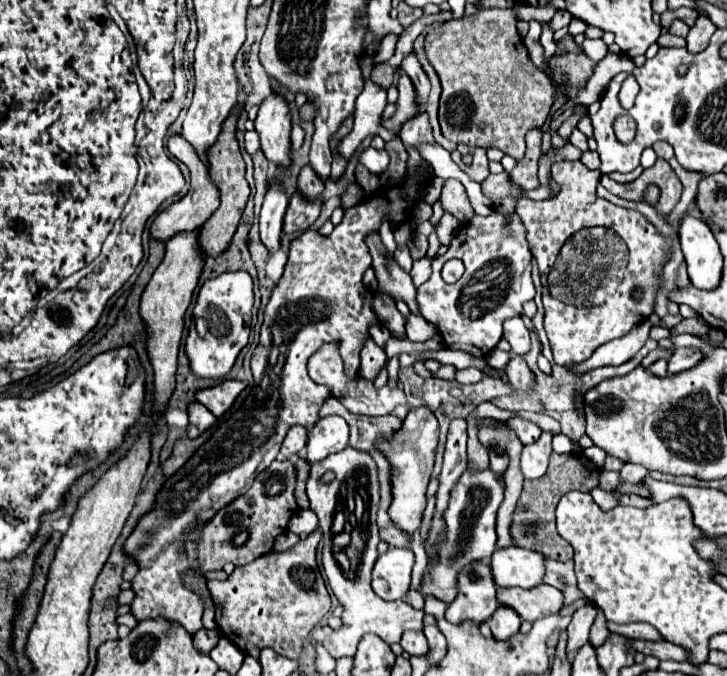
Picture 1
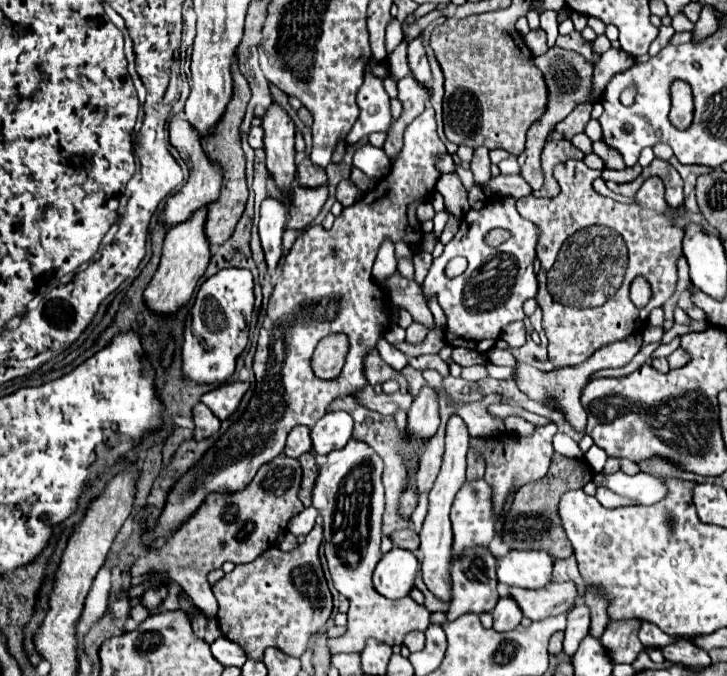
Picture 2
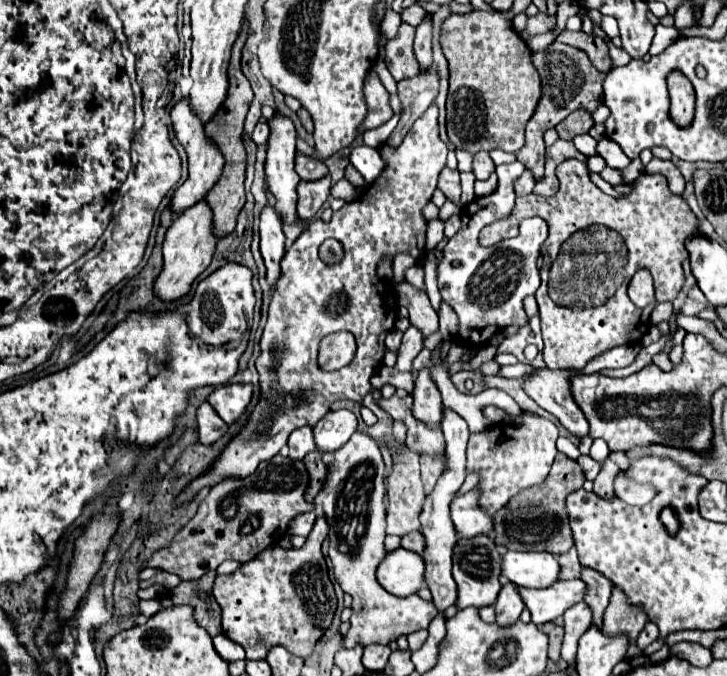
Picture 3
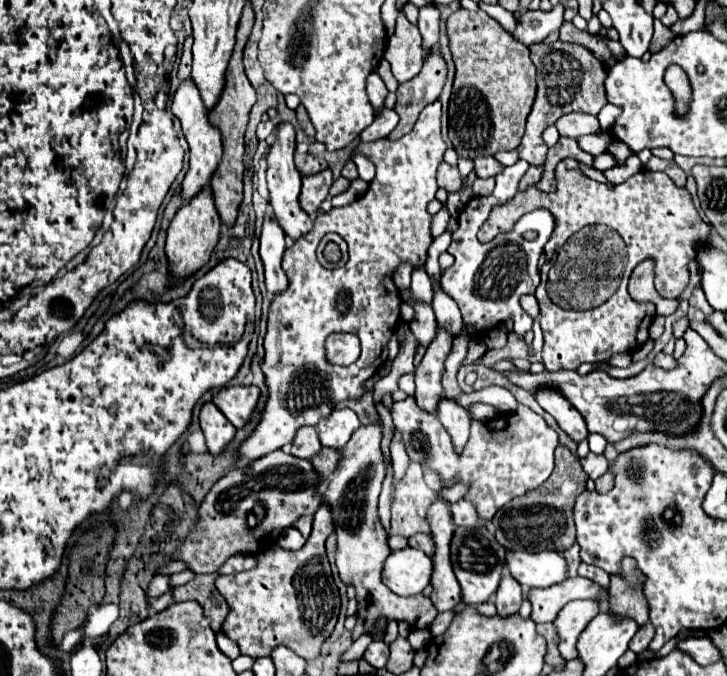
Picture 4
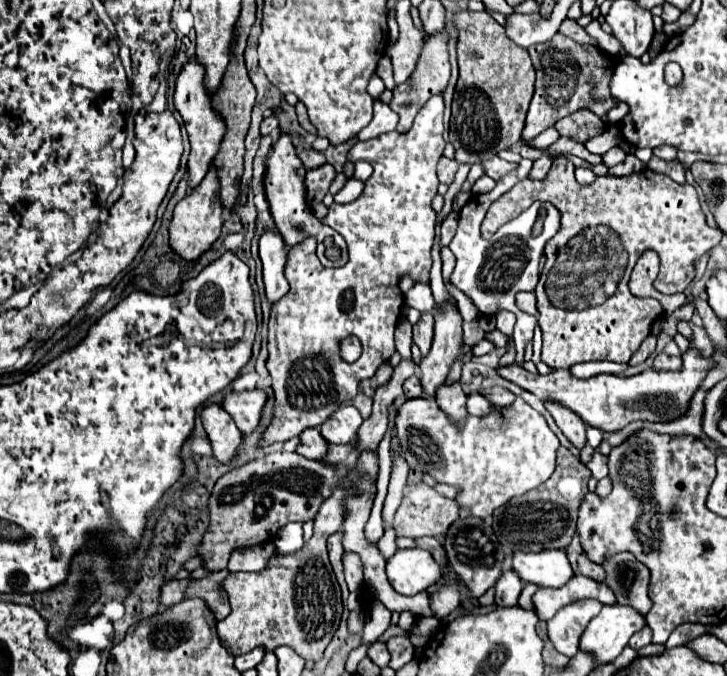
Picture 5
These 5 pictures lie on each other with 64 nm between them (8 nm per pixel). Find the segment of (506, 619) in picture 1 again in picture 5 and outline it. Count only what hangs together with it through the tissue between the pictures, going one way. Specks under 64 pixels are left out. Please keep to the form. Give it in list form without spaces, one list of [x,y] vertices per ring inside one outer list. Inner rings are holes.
[[[504,570],[496,582],[496,604],[498,606],[516,606],[522,590],[522,580],[514,570]]]

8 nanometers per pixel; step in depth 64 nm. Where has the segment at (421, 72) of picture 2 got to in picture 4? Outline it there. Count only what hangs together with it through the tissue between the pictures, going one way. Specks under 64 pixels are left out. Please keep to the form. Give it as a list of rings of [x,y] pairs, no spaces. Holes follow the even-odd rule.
[[[426,4],[420,8],[418,28],[422,34],[422,48],[424,52],[428,52],[438,42],[438,32],[440,32],[440,10],[436,4]]]

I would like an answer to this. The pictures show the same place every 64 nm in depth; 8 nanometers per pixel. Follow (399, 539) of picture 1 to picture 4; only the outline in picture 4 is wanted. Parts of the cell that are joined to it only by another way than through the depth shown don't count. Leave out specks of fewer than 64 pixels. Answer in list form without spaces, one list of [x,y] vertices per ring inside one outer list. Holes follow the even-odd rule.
[[[418,534],[418,536],[412,536],[412,538],[408,538],[408,542],[410,542],[412,548],[418,548],[418,550],[426,552],[428,556],[434,554],[434,542],[432,542],[432,536],[430,536],[430,534]]]

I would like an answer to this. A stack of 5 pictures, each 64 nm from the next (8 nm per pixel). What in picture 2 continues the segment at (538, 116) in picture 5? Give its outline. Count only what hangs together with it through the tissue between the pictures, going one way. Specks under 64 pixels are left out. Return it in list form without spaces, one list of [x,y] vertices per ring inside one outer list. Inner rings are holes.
[[[552,46],[552,48],[548,48],[546,54],[536,56],[534,64],[544,74],[546,88],[548,88],[548,104],[546,104],[546,112],[530,126],[528,136],[526,136],[526,148],[518,156],[518,164],[522,168],[520,176],[532,186],[532,190],[538,190],[538,188],[542,188],[542,182],[544,182],[544,174],[542,174],[542,166],[540,166],[540,154],[542,154],[542,148],[546,144],[546,136],[578,104],[594,102],[594,82],[592,82],[594,80],[594,66],[582,54],[560,48],[560,46]]]

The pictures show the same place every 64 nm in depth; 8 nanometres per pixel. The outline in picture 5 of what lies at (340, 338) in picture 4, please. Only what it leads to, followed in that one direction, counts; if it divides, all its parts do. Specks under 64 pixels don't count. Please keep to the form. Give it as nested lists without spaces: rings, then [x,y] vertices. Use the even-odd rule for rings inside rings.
[[[350,336],[342,340],[342,359],[348,363],[356,361],[362,354],[362,345],[358,338]]]

